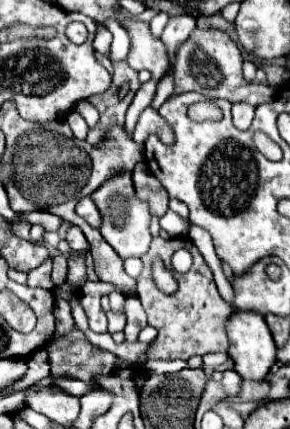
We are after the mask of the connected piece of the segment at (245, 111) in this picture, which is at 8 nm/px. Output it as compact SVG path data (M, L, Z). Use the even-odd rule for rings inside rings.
M235 102L233 104L233 124L239 130L249 130L249 126L253 122L253 114L255 114L255 108L249 106L247 102Z

